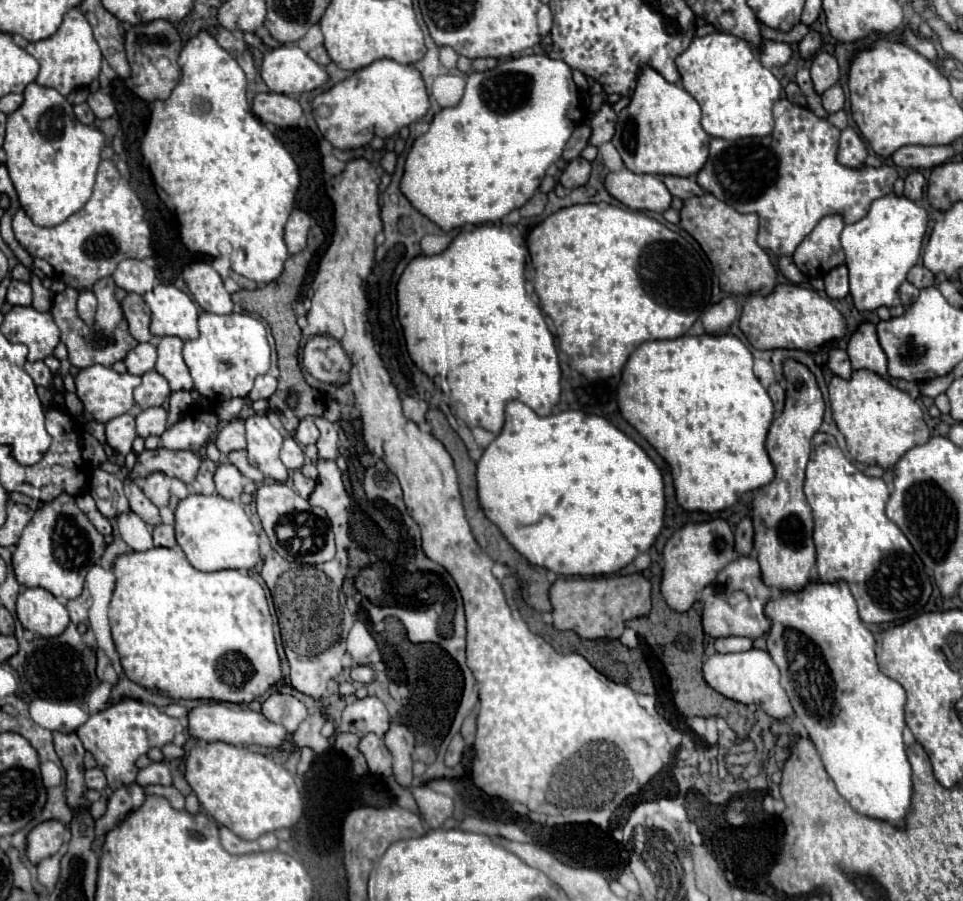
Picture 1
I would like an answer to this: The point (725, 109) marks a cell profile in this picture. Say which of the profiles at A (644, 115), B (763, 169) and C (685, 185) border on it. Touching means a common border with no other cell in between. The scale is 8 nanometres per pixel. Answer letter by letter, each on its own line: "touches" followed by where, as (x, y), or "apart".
A: touches (699, 106)
B: touches (753, 136)
C: apart

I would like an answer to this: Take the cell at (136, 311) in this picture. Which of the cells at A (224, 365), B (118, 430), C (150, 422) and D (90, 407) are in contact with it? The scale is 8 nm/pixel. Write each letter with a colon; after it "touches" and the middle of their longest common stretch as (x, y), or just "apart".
A: apart
B: apart
C: apart
D: apart

